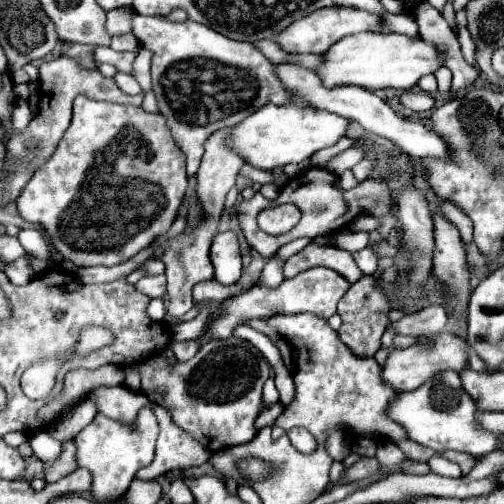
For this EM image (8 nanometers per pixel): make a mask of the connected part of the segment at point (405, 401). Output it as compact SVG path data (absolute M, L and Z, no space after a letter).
M441 373L415 391L399 393L395 401L391 401L387 413L393 421L407 429L411 441L417 441L437 453L453 449L471 455L487 455L497 449L499 433L491 433L479 425L479 407L463 389L459 373Z

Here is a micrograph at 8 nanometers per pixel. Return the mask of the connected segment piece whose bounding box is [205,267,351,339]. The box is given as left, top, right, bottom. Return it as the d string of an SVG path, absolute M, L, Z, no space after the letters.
M311 267L307 271L301 271L293 279L285 279L275 289L255 283L247 293L223 301L221 313L217 317L213 317L205 335L225 339L225 337L231 337L231 333L237 325L241 325L249 319L261 319L261 317L271 317L271 315L279 315L279 313L283 313L283 315L315 313L319 317L329 319L331 315L337 313L337 303L347 293L349 287L351 287L351 283L347 283L339 273L335 273L333 269L327 269L327 267Z

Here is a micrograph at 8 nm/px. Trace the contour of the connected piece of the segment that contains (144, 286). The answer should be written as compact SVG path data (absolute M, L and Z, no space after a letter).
M147 275L135 287L149 297L163 297L167 291L167 279L165 275Z

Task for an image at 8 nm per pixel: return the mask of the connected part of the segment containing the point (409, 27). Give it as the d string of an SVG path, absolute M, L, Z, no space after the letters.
M401 13L401 15L387 15L387 31L403 33L403 35L415 35L417 33L417 21L413 13Z

